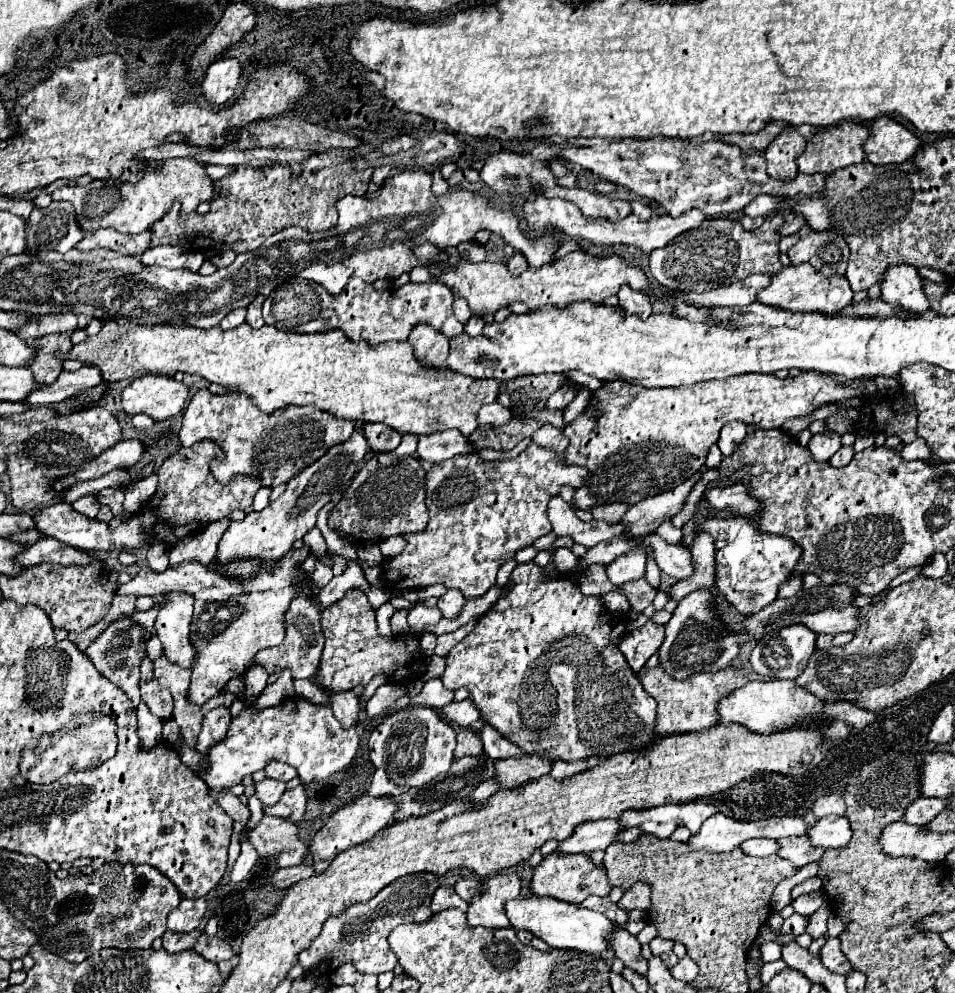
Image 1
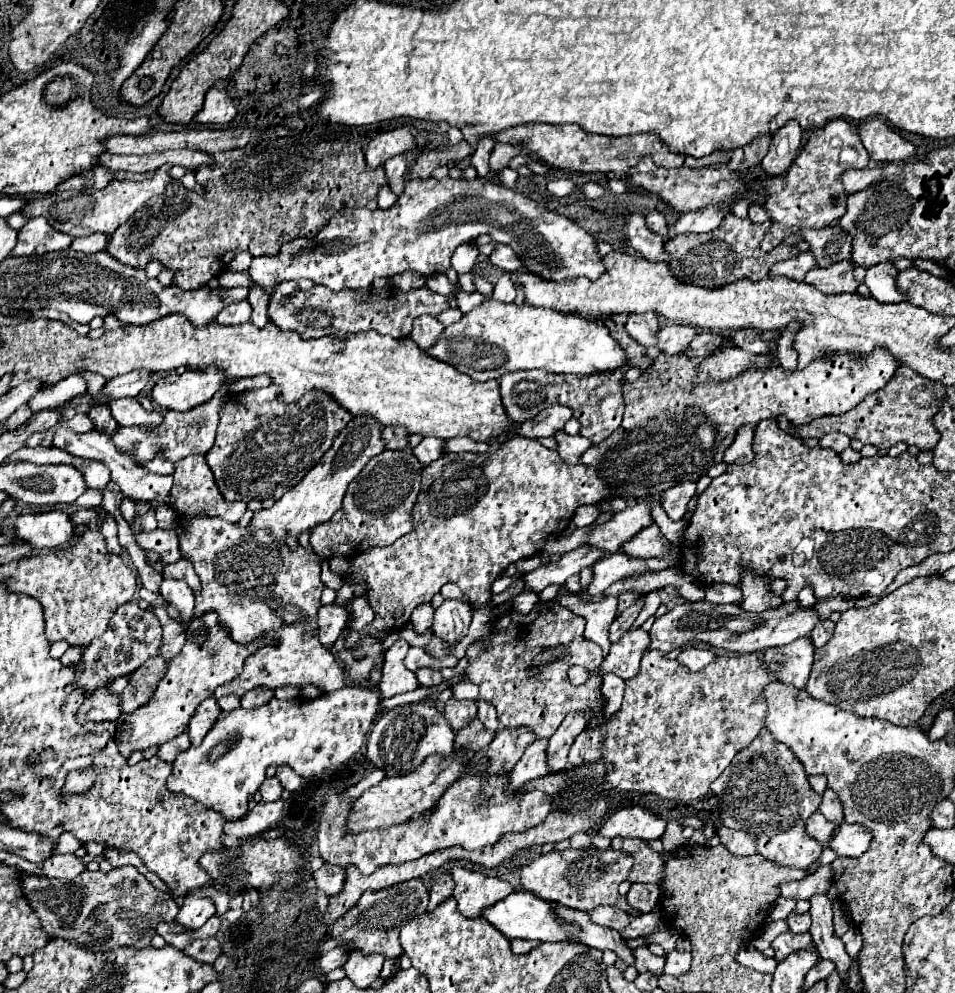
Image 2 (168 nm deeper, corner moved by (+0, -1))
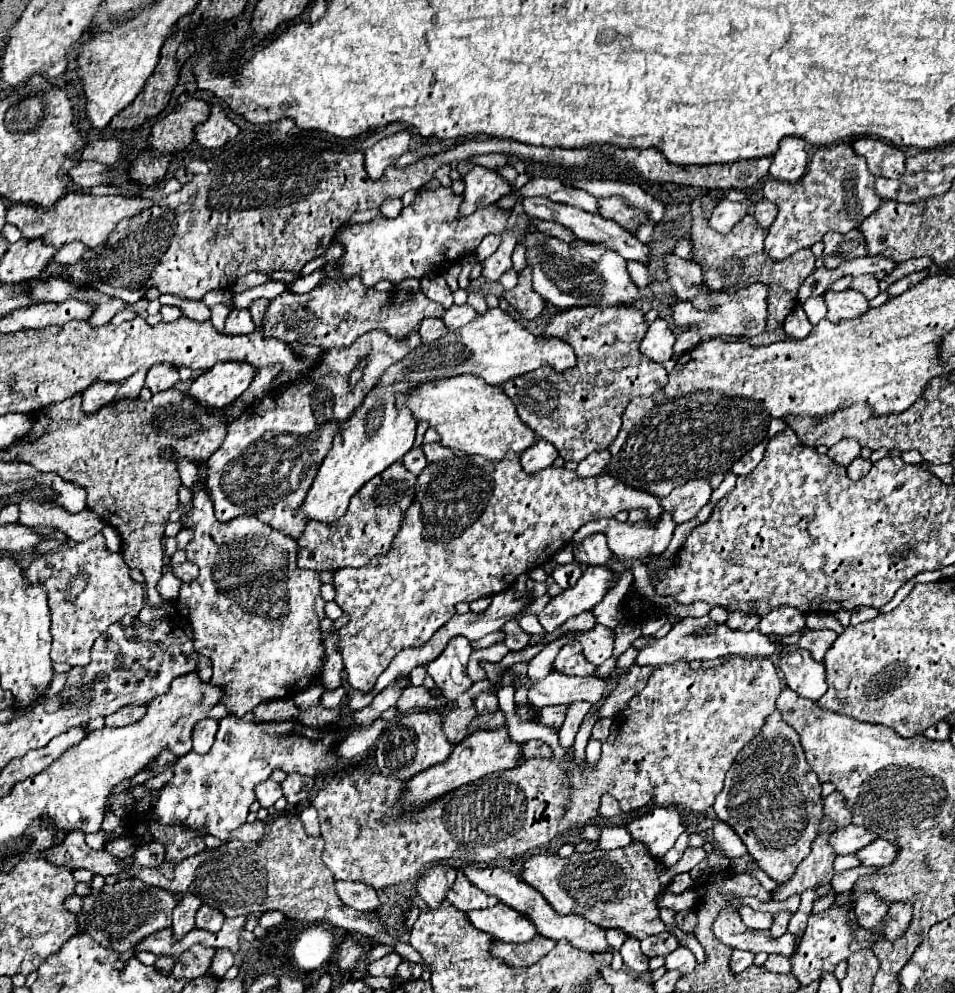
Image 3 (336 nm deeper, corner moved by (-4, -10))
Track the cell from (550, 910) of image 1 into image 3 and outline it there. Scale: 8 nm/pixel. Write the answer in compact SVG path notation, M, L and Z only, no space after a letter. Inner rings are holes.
M504 904L484 908L484 910L470 910L470 914L466 914L466 918L474 928L478 928L502 942L522 944L536 936L534 924Z

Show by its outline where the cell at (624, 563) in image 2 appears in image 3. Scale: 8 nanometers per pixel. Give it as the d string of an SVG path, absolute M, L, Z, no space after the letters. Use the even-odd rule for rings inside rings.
M588 566L576 586L550 598L546 608L538 614L538 622L546 632L552 632L570 616L592 610L604 598L612 576L614 574L606 566Z

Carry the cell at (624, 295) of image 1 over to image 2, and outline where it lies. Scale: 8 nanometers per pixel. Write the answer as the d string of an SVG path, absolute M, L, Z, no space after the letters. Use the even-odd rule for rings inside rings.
M630 313L624 327L630 333L630 337L634 337L640 345L644 347L656 345L656 333L660 329L656 313L642 313L642 315Z

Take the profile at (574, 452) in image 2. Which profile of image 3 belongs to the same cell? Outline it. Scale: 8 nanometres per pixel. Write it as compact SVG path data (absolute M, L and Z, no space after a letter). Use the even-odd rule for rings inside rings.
M600 450L600 452L594 452L594 454L586 456L586 458L578 464L578 470L576 470L576 472L578 472L582 478L598 476L598 474L602 474L602 472L606 470L608 462L610 462L610 452L608 452L608 450Z

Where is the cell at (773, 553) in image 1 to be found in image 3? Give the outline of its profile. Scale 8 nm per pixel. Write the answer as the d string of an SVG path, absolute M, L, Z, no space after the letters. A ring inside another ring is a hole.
M788 606L772 610L758 624L758 630L766 636L790 636L802 628L806 628L806 616L798 608Z

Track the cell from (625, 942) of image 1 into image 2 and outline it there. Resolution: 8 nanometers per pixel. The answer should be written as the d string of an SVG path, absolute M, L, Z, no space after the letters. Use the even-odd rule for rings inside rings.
M558 907L558 915L566 921L578 923L580 925L580 933L578 937L574 937L576 941L592 947L592 949L600 949L600 951L614 951L626 965L634 965L634 951L626 945L626 941L622 939L622 935L616 929L610 927L600 927L594 925L588 915L584 911L576 911L576 909L568 909L568 907Z

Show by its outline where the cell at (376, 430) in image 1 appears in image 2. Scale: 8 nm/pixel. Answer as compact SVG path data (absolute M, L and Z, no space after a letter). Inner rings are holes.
M384 427L382 439L386 449L406 449L408 445L408 435L404 427Z

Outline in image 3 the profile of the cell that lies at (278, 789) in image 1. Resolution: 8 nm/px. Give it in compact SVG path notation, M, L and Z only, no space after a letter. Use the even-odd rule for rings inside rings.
M266 780L266 782L258 784L258 786L254 788L254 792L256 792L256 800L260 802L262 808L270 808L270 806L282 796L282 788L280 788L280 784L274 782L274 780Z

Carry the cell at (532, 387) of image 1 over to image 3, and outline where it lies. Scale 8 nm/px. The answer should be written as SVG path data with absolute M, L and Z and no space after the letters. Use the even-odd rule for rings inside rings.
M634 306L560 310L542 330L542 338L562 338L570 342L576 352L574 370L558 374L550 370L550 366L540 366L530 374L510 378L510 382L504 384L504 392L514 402L522 422L540 438L552 442L566 462L580 462L588 454L606 450L612 444L632 398L650 396L666 386L666 368L646 358L638 348L646 330L644 312Z

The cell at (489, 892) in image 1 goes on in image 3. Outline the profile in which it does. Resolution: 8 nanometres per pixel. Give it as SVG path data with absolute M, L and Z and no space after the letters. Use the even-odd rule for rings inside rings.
M458 872L454 884L450 886L450 890L446 890L446 898L462 912L470 912L476 908L490 908L498 904L498 898L482 894L482 890L470 884L462 872Z

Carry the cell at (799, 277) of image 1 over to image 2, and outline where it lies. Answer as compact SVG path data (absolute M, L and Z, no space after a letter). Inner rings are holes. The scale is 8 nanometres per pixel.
M838 261L828 269L814 267L806 273L804 281L826 295L854 293L858 287L858 281L854 279L854 265L850 261Z

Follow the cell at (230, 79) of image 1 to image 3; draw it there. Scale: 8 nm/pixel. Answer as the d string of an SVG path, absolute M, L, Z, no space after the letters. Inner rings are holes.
M212 106L208 120L194 128L196 142L202 148L210 148L210 150L222 148L226 142L234 140L236 134L238 134L238 126L224 114L220 106Z

